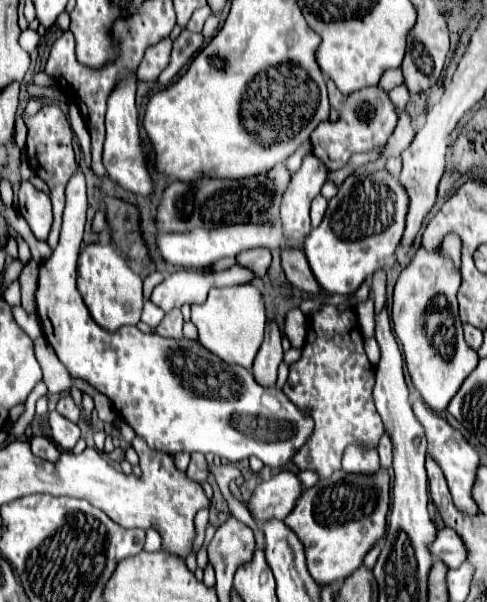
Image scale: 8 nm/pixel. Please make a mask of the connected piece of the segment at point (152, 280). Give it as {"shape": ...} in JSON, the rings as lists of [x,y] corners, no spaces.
{"shape":[[[158,271],[150,273],[150,275],[144,279],[144,297],[146,297],[146,299],[150,297],[152,289],[154,289],[158,283],[162,283],[162,279],[164,279],[164,275],[162,275],[162,273],[158,273]]]}

